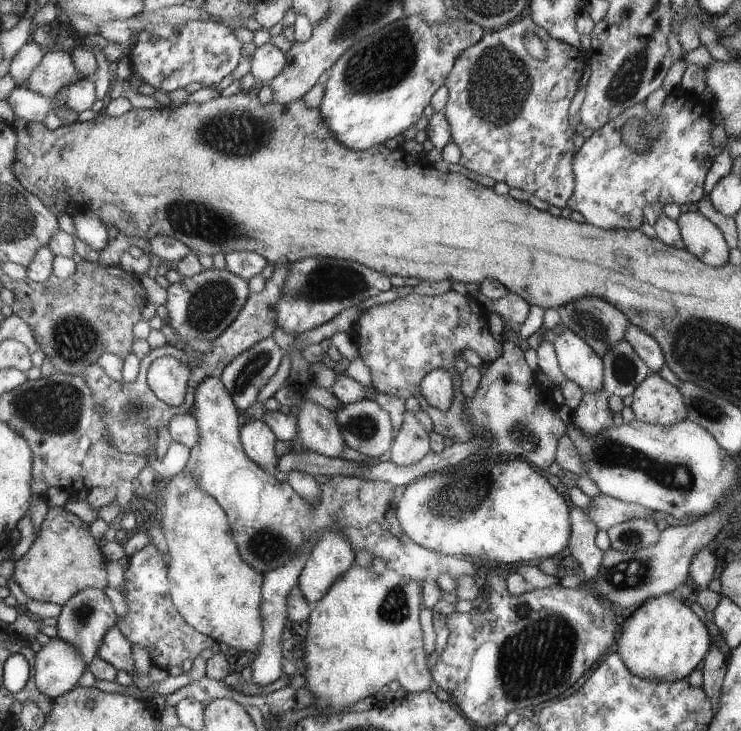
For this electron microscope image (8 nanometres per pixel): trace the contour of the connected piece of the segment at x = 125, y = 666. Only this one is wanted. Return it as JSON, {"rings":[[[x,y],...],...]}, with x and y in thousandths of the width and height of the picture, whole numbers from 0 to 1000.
{"rings":[[[152,858],[144,866],[132,897],[151,908],[159,918],[175,921],[184,912],[179,903],[179,881],[158,858]]]}

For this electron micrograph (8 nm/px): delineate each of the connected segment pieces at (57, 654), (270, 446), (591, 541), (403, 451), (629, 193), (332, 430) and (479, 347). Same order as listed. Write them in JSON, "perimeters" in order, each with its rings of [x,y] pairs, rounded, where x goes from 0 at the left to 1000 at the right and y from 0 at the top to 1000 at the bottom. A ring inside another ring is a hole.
{"perimeters":[[[[78,870],[49,895],[49,941],[67,958],[78,956],[104,940],[113,919],[117,919],[117,910],[104,888]]],[[[354,575],[339,576],[327,581],[325,607],[345,636],[351,636],[358,646],[375,646],[375,631],[371,607],[374,596]]],[[[776,694],[772,699],[773,732],[771,733],[769,756],[767,761],[783,773],[788,793],[800,796],[814,778],[816,755],[804,746],[803,737],[808,728],[803,713],[788,696]]],[[[551,561],[548,575],[545,575],[521,628],[540,639],[549,639],[564,635],[580,621],[580,617],[579,591],[575,591],[560,566]]],[[[918,120],[900,129],[892,155],[887,157],[881,157],[872,149],[869,138],[845,148],[831,161],[823,164],[823,168],[819,168],[816,174],[804,178],[780,205],[779,213],[773,219],[777,257],[768,275],[768,285],[781,290],[794,308],[826,316],[854,316],[864,313],[864,306],[869,301],[866,285],[885,274],[891,274],[896,279],[939,282],[951,267],[949,256],[954,235],[966,213],[974,207],[962,197],[962,167],[958,144],[947,140],[943,131],[927,127]],[[852,160],[870,167],[873,172],[874,186],[879,192],[873,208],[861,209],[849,202],[842,194],[842,187],[838,186],[838,176],[843,174],[843,168]]],[[[408,549],[394,562],[401,569],[401,596],[418,617],[445,627],[457,627],[467,616],[467,602],[460,596],[453,569],[445,561],[417,549]]],[[[607,398],[596,405],[578,406],[567,402],[551,402],[526,413],[526,416],[506,417],[486,430],[486,435],[478,442],[474,451],[479,472],[483,475],[486,488],[502,510],[506,536],[520,536],[528,542],[537,542],[543,546],[560,543],[568,554],[568,561],[578,565],[586,579],[586,590],[601,599],[610,599],[615,606],[628,606],[636,599],[636,587],[628,577],[625,560],[628,542],[622,536],[622,520],[619,512],[613,506],[613,490],[626,479],[636,477],[645,483],[652,497],[664,497],[680,484],[682,466],[672,468],[661,454],[659,454],[659,440],[656,440],[656,424],[634,410],[630,405],[623,405],[618,399]],[[583,506],[599,506],[611,524],[611,547],[605,562],[588,561],[583,557],[567,538],[567,525],[575,512]]]]}

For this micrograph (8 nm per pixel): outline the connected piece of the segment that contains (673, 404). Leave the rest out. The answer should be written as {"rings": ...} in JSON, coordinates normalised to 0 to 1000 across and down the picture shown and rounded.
{"rings":[[[879,510],[853,539],[857,573],[877,581],[906,583],[928,572],[924,544],[912,528]]]}

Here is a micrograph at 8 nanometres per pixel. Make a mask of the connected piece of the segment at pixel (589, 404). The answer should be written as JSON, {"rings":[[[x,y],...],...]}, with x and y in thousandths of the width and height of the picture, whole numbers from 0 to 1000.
{"rings":[[[814,535],[791,538],[783,554],[769,565],[769,575],[789,594],[804,595],[826,581],[826,564]]]}

